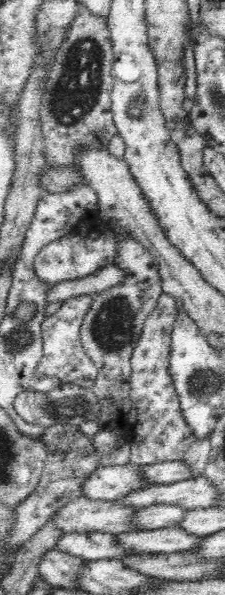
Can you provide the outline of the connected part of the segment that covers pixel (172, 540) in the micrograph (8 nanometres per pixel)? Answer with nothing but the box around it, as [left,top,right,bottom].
[114,526,201,553]

